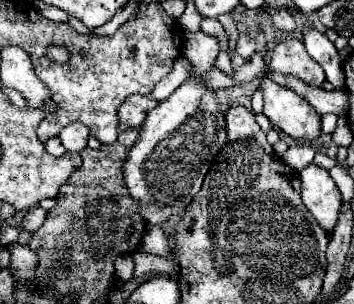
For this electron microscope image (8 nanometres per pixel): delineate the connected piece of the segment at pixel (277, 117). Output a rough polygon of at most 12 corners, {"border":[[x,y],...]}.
{"border":[[262,78],[264,114],[304,142],[320,136],[320,116],[304,98]]}

